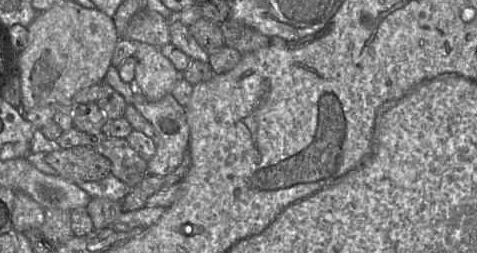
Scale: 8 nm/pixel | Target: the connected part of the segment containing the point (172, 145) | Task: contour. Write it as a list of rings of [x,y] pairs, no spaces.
[[[136,88],[132,104],[153,126],[156,135],[156,153],[147,161],[147,174],[165,176],[172,173],[181,164],[189,147],[189,127],[186,121],[185,107],[181,106],[171,93],[158,101],[150,102]]]

